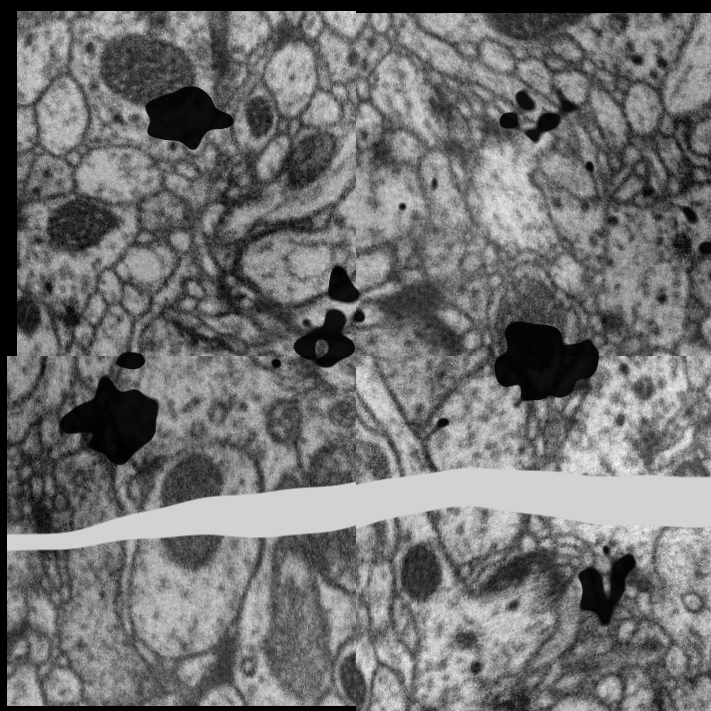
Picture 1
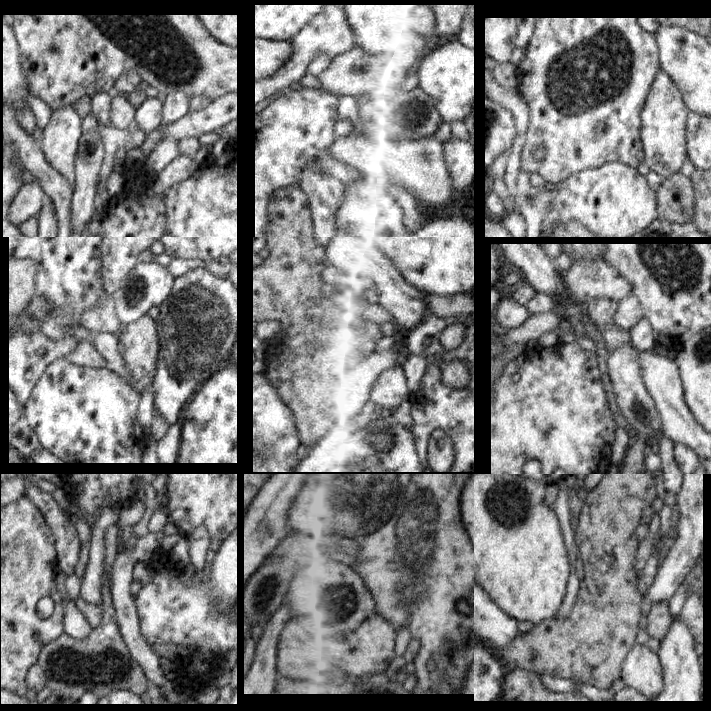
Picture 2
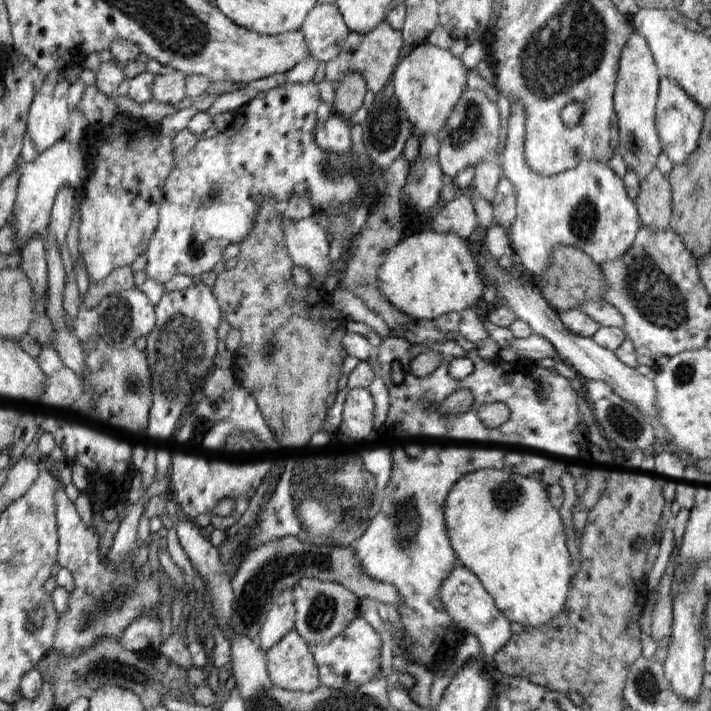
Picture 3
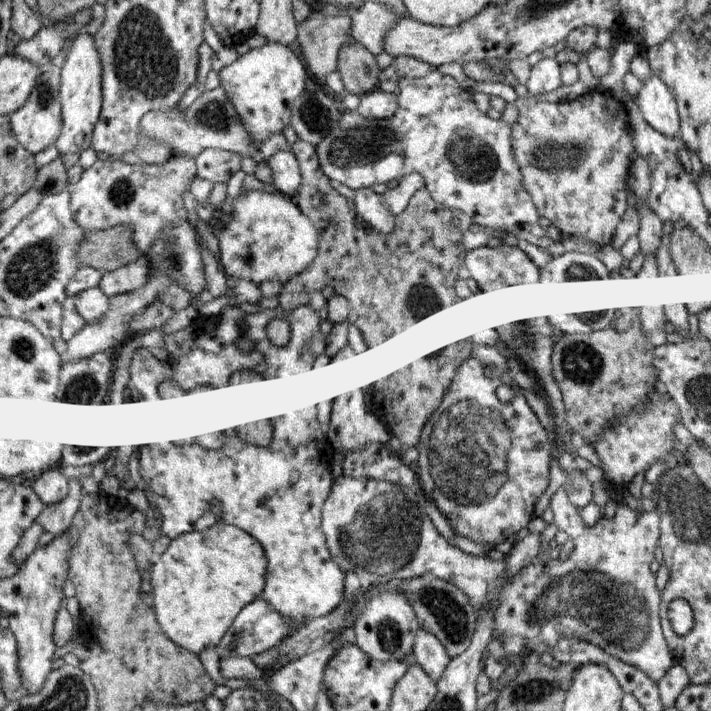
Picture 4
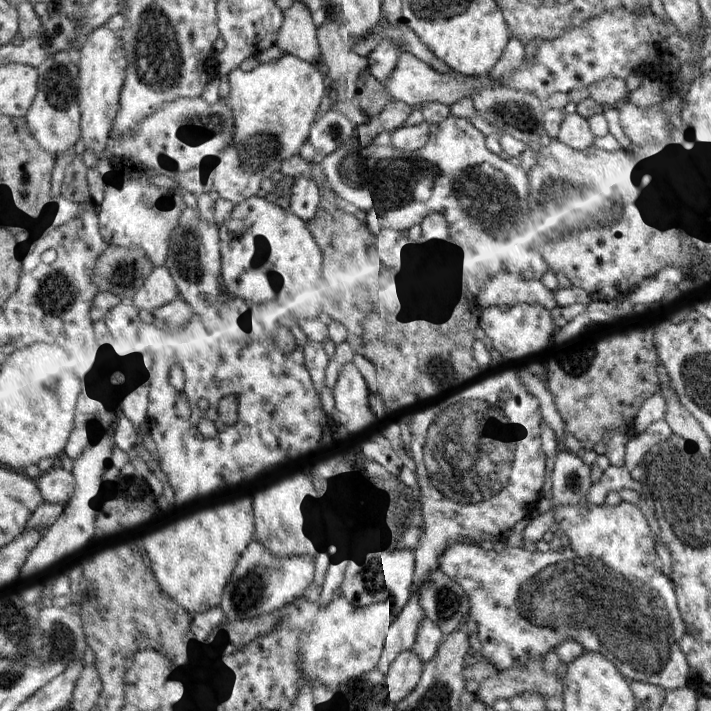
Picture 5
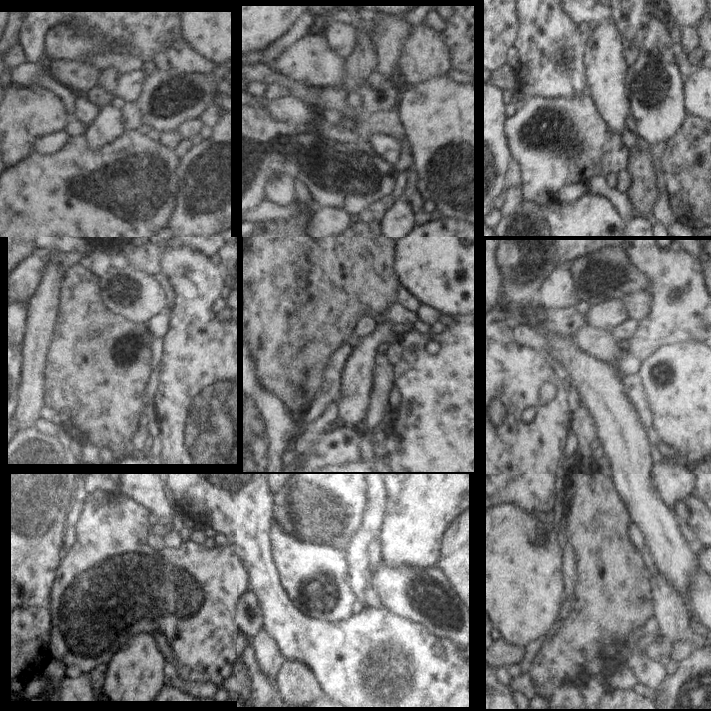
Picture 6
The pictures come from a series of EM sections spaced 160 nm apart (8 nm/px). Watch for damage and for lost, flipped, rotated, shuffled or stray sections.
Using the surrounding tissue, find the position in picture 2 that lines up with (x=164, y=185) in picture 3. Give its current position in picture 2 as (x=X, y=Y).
(x=170, y=202)

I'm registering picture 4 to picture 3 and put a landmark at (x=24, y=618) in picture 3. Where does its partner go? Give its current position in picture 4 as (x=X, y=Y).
(x=682, y=613)

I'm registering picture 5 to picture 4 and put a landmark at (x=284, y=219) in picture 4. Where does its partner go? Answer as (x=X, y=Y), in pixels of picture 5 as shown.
(x=289, y=237)

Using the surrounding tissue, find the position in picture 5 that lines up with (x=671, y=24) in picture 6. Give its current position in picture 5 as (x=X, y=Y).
(x=48, y=22)

